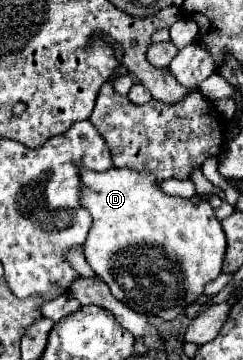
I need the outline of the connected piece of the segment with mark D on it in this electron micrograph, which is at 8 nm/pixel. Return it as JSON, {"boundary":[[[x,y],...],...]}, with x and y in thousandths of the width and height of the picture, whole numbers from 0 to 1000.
{"boundary":[[[457,467],[440,478],[374,478],[374,472],[342,472],[333,478],[333,500],[342,500],[342,550],[333,550],[333,567],[374,589],[383,600],[383,628],[366,639],[366,656],[358,656],[358,672],[350,672],[350,717],[366,728],[366,739],[383,744],[383,756],[449,794],[449,806],[473,817],[481,833],[514,839],[531,856],[597,872],[597,878],[654,878],[671,889],[712,889],[728,883],[737,872],[761,867],[761,856],[794,839],[811,839],[827,822],[835,822],[835,800],[852,783],[885,778],[909,756],[918,756],[918,717],[926,717],[926,694],[934,694],[934,667],[926,667],[926,650],[918,650],[918,633],[909,633],[909,617],[885,606],[877,594],[877,572],[860,567],[860,556],[844,544],[786,544],[786,550],[745,550],[745,544],[695,544],[695,539],[671,539],[654,528],[654,511],[646,500],[621,489],[621,483],[597,483],[597,478],[547,478],[547,472],[490,472],[490,467]]]}

